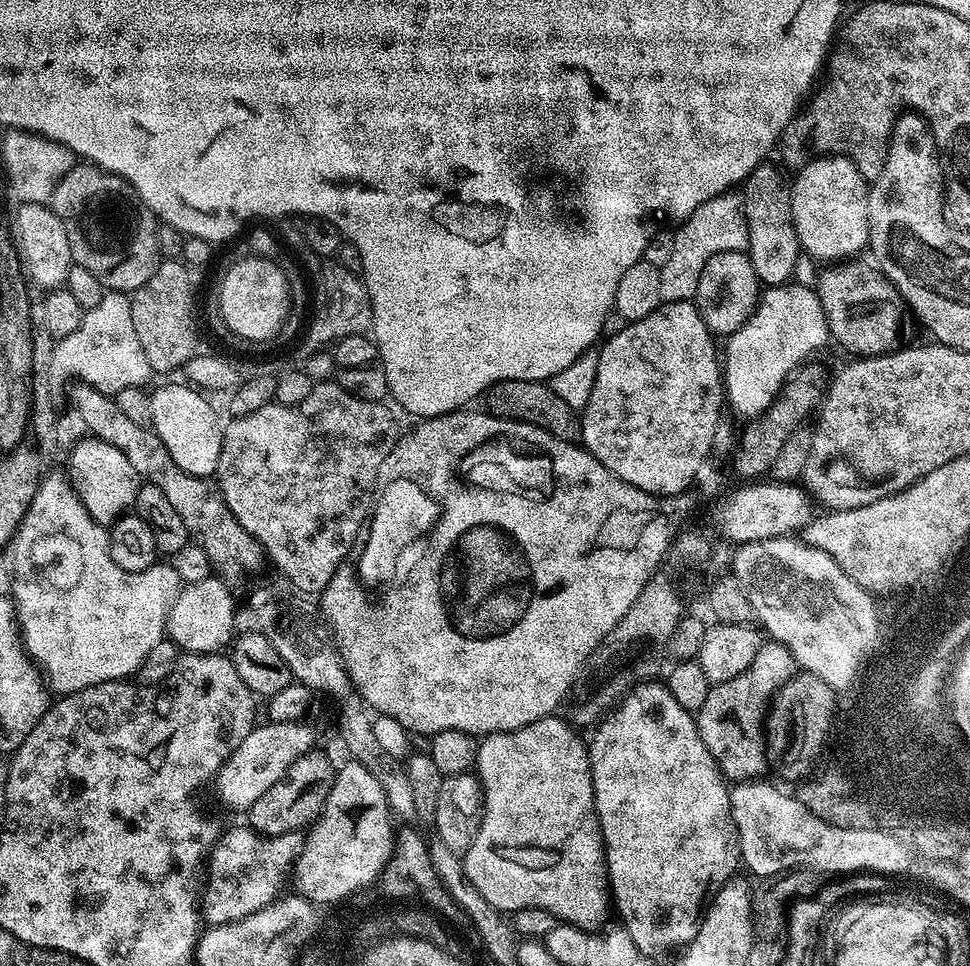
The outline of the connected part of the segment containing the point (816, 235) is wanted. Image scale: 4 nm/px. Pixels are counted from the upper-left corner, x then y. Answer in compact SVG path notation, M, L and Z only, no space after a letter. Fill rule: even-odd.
M818 156L791 181L792 217L801 249L813 261L844 262L869 247L868 189L862 173L844 156Z

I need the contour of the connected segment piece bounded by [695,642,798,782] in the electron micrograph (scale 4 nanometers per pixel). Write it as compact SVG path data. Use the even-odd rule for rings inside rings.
M764 642L758 654L754 654L754 662L742 674L738 674L738 678L709 687L706 702L702 702L700 711L695 713L696 725L702 742L706 742L706 750L710 750L720 771L729 781L749 781L765 775L766 732L760 729L760 723L773 696L797 672L796 659L790 650L786 650L786 646Z

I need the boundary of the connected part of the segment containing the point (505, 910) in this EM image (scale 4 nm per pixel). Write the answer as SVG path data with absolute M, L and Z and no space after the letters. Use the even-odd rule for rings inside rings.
M553 714L543 716L538 722L530 726L522 726L513 732L493 732L479 741L476 749L475 775L480 777L480 784L484 787L484 817L478 826L478 834L474 842L463 853L462 861L464 873L482 894L482 898L501 914L514 914L523 908L541 908L550 910L557 921L565 924L575 924L577 928L592 930L595 924L600 924L610 912L610 889L608 886L608 865L604 863L604 839L600 833L600 823L596 817L596 803L594 802L594 786L592 785L592 767L588 761L588 750L585 741L576 737L577 732L567 719Z

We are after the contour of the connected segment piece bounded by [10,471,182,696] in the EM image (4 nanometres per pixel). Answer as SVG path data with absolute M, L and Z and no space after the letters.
M63 471L52 472L49 476L47 473L41 479L38 486L38 494L34 494L34 502L30 502L30 510L26 510L26 518L22 518L22 522L16 531L16 537L12 539L12 544L16 548L16 587L13 588L10 596L14 601L16 623L20 629L20 639L23 643L24 651L42 673L47 687L53 693L60 696L68 696L72 692L86 690L94 687L96 684L105 684L111 680L124 680L131 677L128 676L131 672L132 675L139 673L140 667L144 665L146 654L150 654L150 650L154 650L154 646L158 646L158 642L165 639L168 627L168 612L174 606L177 598L180 597L182 585L171 563L157 562L141 572L122 570L122 566L118 566L118 562L114 562L114 558L110 558L108 528L94 518L90 518L86 506L82 506L78 494L73 491L72 484L69 483L68 477Z

